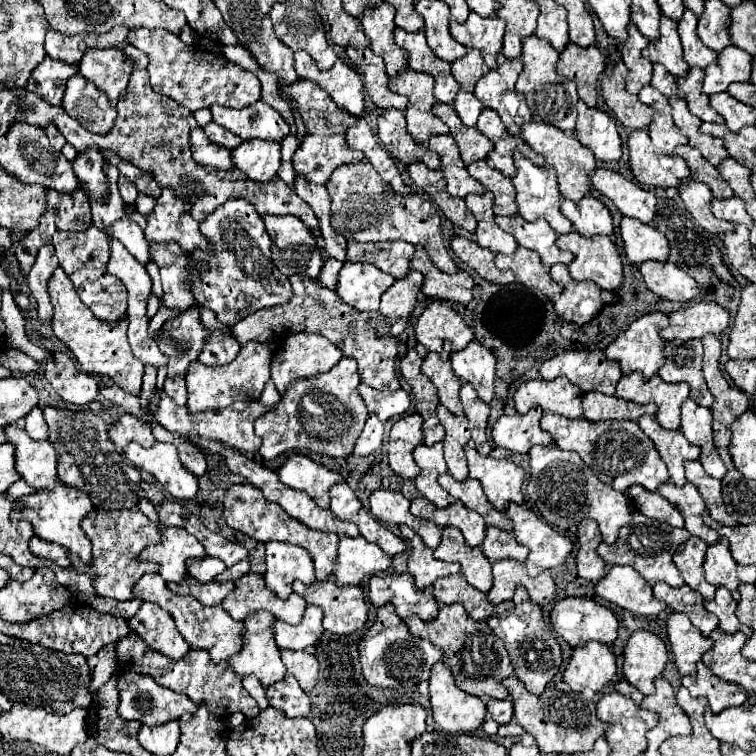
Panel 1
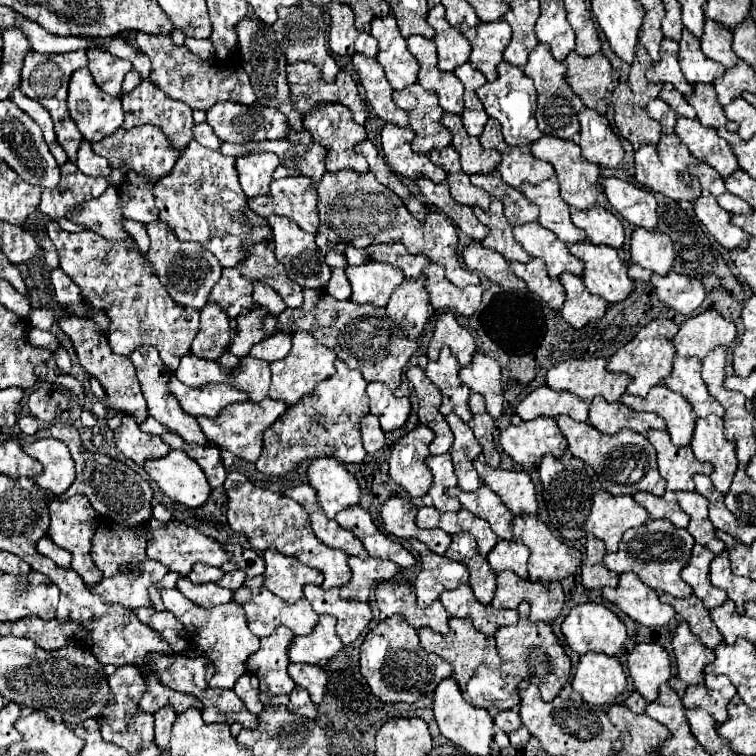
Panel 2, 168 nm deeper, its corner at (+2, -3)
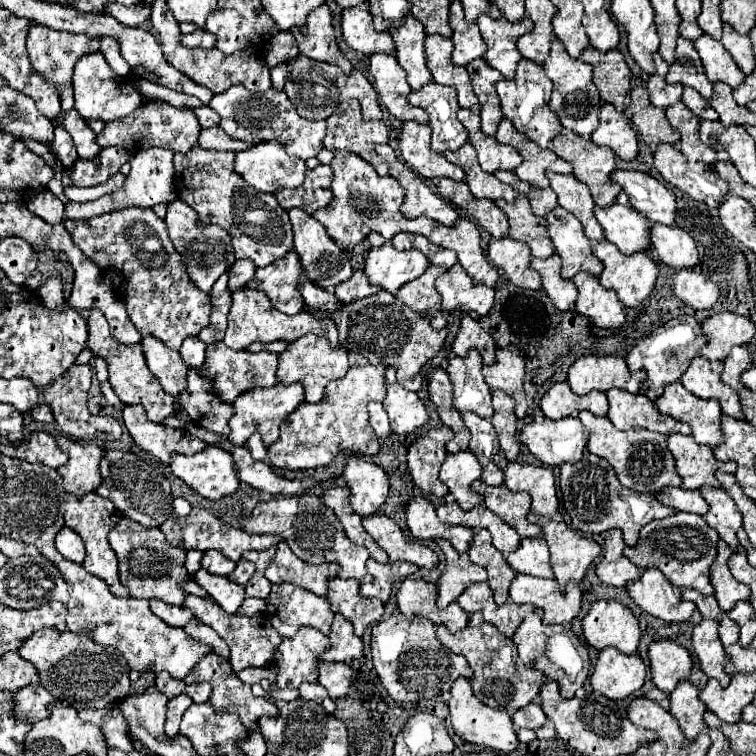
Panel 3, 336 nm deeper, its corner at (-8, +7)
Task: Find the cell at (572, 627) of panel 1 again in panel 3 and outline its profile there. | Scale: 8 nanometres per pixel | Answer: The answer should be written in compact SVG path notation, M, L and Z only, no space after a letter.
M597 600L583 618L583 636L597 650L615 646L623 654L635 654L639 644L639 622L621 602Z

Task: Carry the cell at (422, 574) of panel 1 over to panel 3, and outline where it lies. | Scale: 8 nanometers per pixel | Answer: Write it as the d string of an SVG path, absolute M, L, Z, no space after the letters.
M457 554L457 558L449 558L447 570L445 570L445 574L439 578L439 582L437 582L437 606L439 606L439 608L445 608L447 604L455 602L457 596L459 596L469 584L473 584L473 582L485 582L485 580L487 580L485 568L473 564L473 562L469 560L469 554Z

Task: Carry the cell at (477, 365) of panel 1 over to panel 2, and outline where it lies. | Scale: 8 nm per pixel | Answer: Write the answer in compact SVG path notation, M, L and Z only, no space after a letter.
M475 352L473 364L461 368L459 376L465 386L485 398L487 412L497 420L503 414L503 386L499 362L481 352Z

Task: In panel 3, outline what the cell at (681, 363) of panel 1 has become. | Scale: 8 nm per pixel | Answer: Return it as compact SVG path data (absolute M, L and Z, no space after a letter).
M695 356L691 366L685 370L681 384L699 398L719 400L723 414L733 416L733 418L743 418L743 412L739 406L739 396L735 394L735 390L727 388L721 382L721 372L723 372L721 362L711 362L703 356Z

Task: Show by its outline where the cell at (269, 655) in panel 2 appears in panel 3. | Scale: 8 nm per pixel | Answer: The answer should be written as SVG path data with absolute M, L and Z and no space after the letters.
M301 626L293 638L283 638L267 666L277 674L279 688L299 688L301 682L317 682L317 656L329 640L319 630Z

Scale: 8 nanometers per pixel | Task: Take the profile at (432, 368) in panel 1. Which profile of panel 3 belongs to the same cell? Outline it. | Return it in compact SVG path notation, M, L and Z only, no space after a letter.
M471 350L465 358L449 356L447 374L453 384L453 406L459 412L475 412L489 420L493 416L491 390L481 374L483 362L477 350Z

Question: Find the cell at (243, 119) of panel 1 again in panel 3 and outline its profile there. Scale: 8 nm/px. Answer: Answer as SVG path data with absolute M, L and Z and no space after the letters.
M231 86L219 96L213 96L209 106L221 116L221 128L227 130L231 138L243 140L243 142L267 142L267 140L277 140L281 142L291 156L309 160L311 156L317 156L317 152L323 148L323 138L325 138L325 122L309 122L303 120L291 100L287 98L285 92L279 90L267 90L261 94L249 92L243 86Z

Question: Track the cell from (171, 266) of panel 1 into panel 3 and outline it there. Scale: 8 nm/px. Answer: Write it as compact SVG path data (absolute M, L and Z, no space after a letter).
M179 198L173 200L171 204L167 204L165 224L167 224L169 238L171 238L173 246L175 246L175 250L181 254L181 262L185 264L191 282L199 290L211 292L215 280L221 274L225 274L231 268L231 264L235 262L229 234L223 228L219 228L219 226L197 226L195 224L195 212Z

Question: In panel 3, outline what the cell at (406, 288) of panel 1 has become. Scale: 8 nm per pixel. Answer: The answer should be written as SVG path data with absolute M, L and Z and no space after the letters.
M429 266L419 278L403 284L397 292L397 298L407 304L413 312L425 316L435 330L445 328L447 320L443 318L441 310L441 296L435 290L433 282L443 272L441 266Z

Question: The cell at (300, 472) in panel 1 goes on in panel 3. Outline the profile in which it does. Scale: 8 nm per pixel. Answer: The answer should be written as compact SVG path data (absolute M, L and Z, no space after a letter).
M349 454L343 468L343 480L349 488L349 506L361 516L373 514L389 494L389 478L377 464Z

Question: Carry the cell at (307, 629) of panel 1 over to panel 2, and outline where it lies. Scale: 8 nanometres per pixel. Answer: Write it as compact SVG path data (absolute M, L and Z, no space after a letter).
M319 616L317 628L309 636L297 636L293 640L293 648L289 648L291 662L303 662L313 666L327 666L331 658L339 654L343 642L335 632L337 620L333 616Z

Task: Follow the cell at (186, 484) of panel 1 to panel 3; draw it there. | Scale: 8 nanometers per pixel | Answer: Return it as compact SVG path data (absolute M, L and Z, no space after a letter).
M207 446L199 454L171 454L171 472L203 498L223 498L237 490L239 480L231 454L219 446Z

